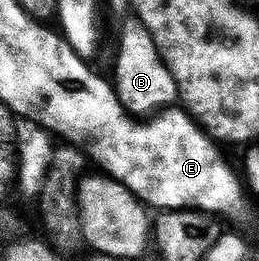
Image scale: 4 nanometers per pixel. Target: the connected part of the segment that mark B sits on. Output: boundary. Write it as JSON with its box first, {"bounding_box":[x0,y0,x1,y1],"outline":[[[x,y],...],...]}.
{"bounding_box":[115,19,178,115],"outline":[[[130,19],[122,27],[121,33],[121,50],[117,53],[115,88],[122,108],[133,115],[153,115],[170,108],[178,100],[177,84],[171,71],[163,63],[145,25],[142,21]]]}

